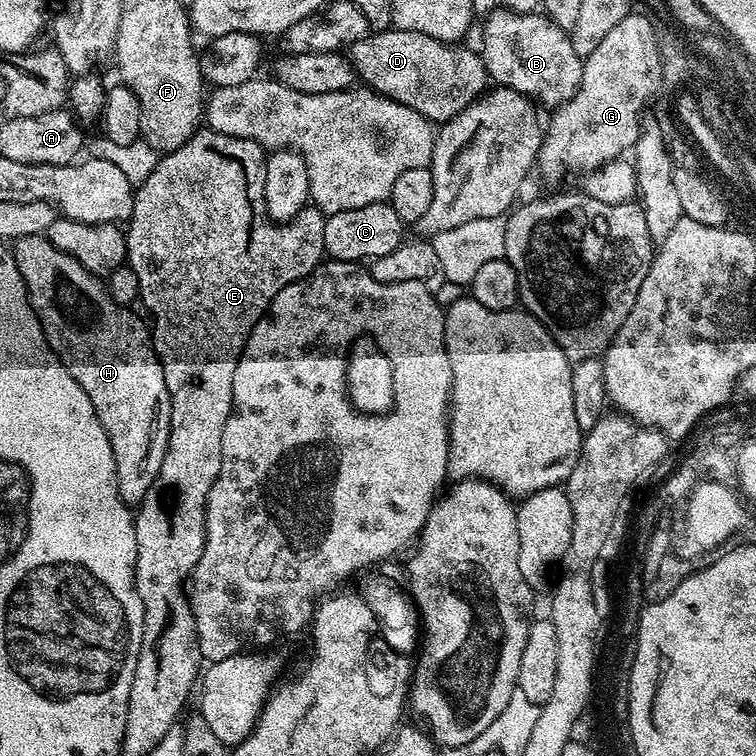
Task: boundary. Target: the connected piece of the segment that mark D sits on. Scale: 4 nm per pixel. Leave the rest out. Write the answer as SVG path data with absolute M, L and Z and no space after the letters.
M391 28L369 32L355 40L346 50L346 56L357 77L381 96L390 97L399 104L417 110L434 124L456 117L462 109L483 95L489 78L483 57L466 49L443 43L416 31Z

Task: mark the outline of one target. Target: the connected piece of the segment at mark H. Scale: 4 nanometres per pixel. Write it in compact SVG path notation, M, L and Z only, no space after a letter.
M47 235L21 237L15 241L11 254L24 279L28 300L40 320L44 337L66 366L70 378L74 378L74 382L86 390L86 398L90 398L98 414L98 422L102 422L102 430L106 430L106 438L110 438L120 497L126 502L140 501L158 474L170 432L170 398L160 359L152 347L149 325L145 321L143 324L132 313L131 307L115 304L105 281L82 266L82 262L74 259L69 252L58 250L58 246L49 242Z

